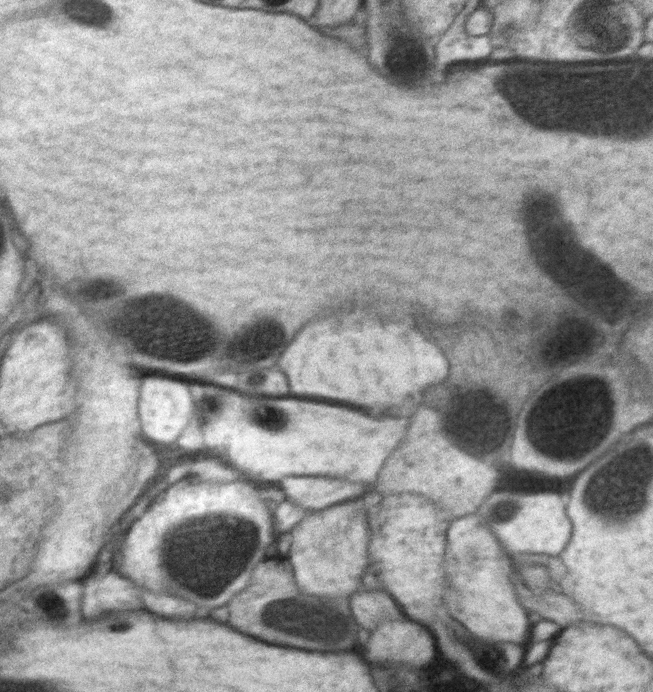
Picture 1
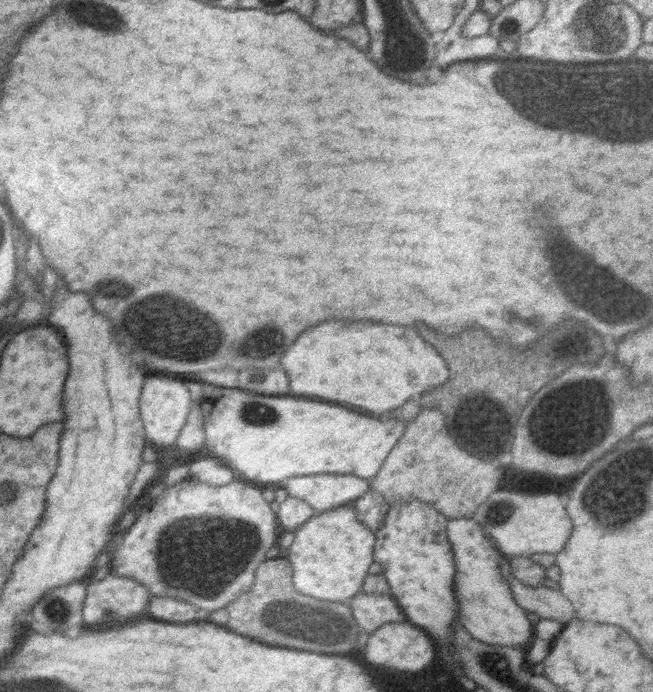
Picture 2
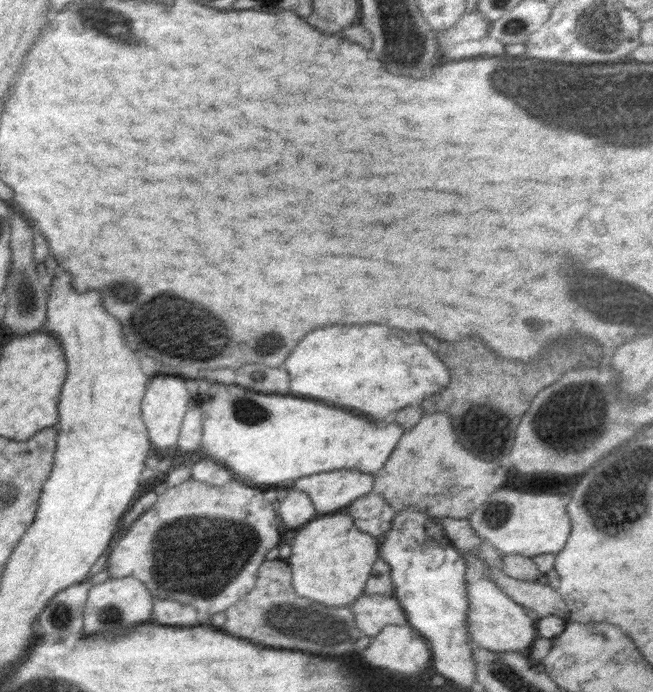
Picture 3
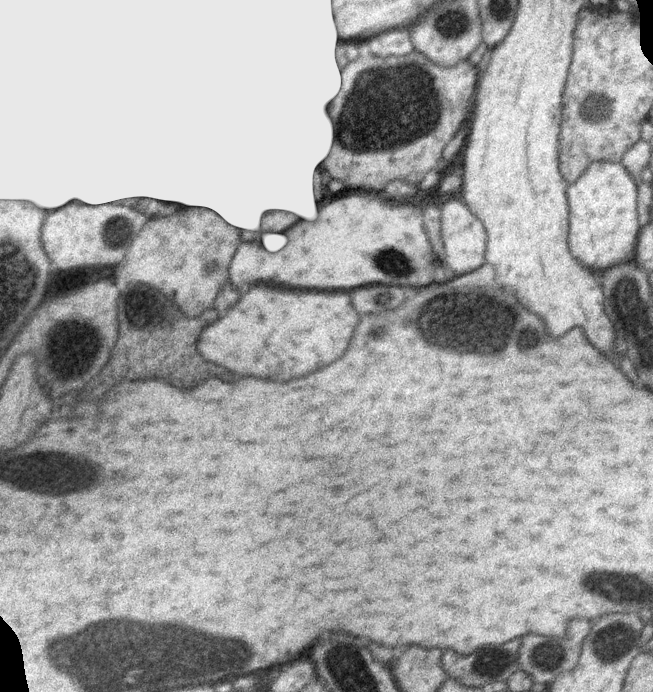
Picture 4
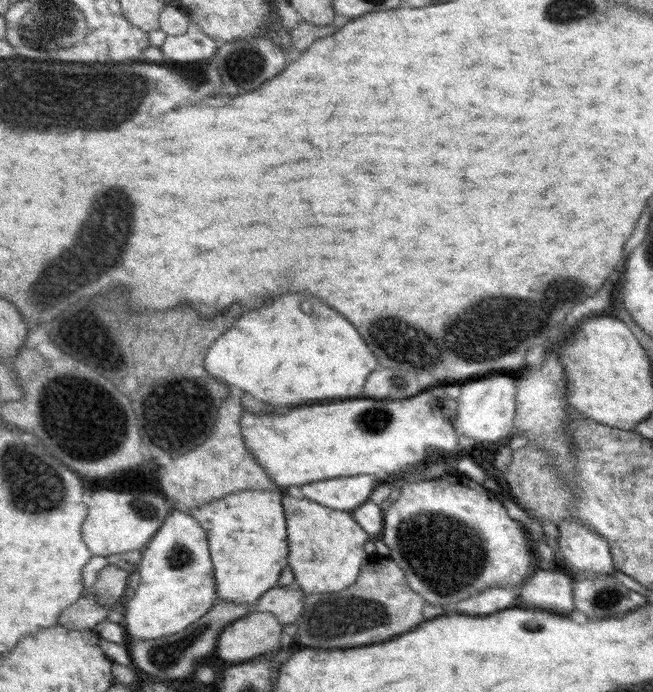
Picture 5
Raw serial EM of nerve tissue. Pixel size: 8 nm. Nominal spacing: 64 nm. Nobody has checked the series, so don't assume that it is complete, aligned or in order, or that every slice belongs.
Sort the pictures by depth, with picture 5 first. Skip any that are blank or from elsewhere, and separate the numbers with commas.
5, 1, 2, 3, 4

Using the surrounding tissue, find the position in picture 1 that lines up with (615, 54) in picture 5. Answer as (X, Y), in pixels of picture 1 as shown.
(37, 54)

